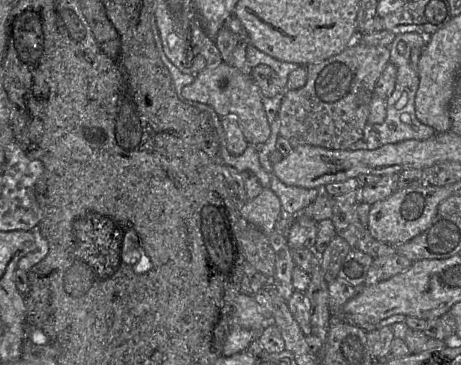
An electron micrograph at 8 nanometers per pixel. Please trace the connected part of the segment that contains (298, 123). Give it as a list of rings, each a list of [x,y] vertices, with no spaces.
[[[353,41],[343,52],[324,61],[308,64],[306,84],[296,90],[286,90],[279,110],[279,134],[291,144],[312,145],[331,150],[345,150],[363,136],[370,101],[374,95],[377,80],[385,66],[390,62],[390,48],[386,46],[367,46]]]

